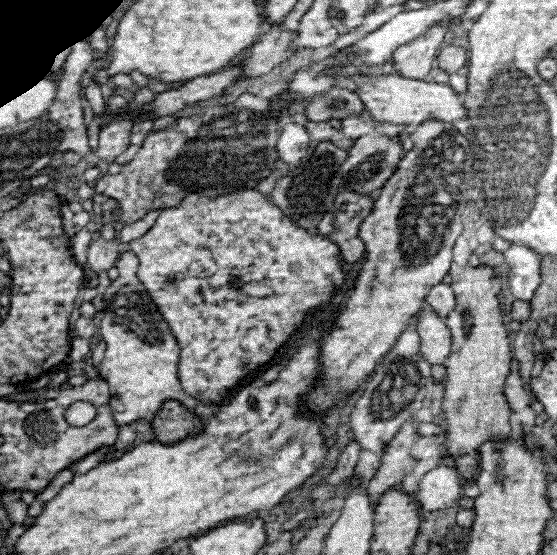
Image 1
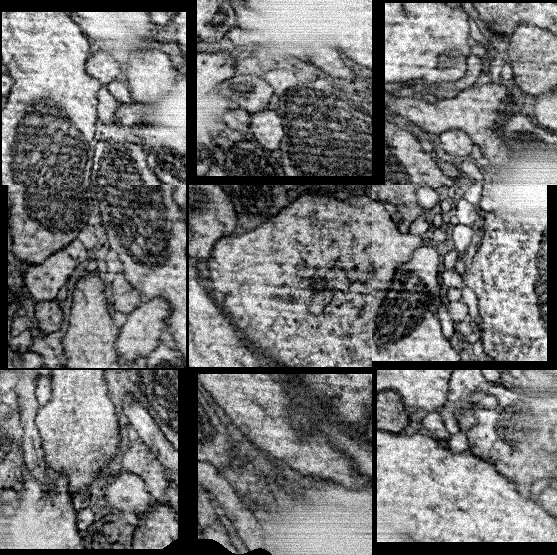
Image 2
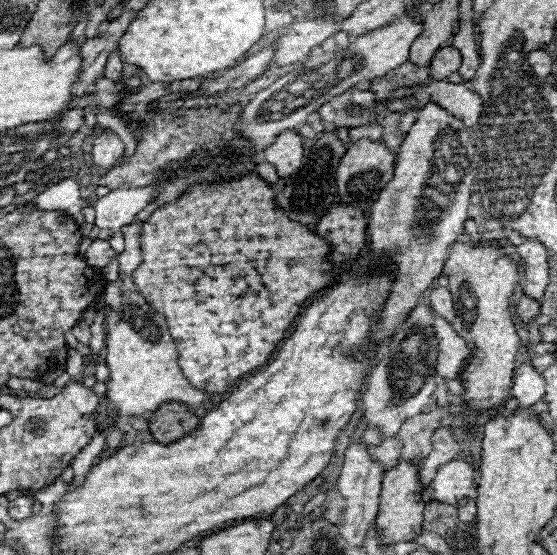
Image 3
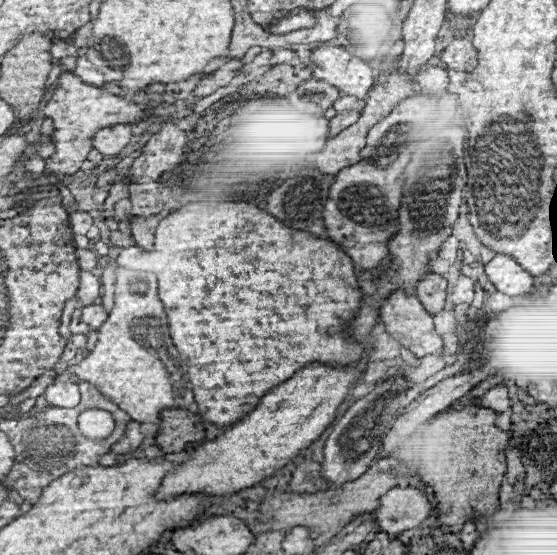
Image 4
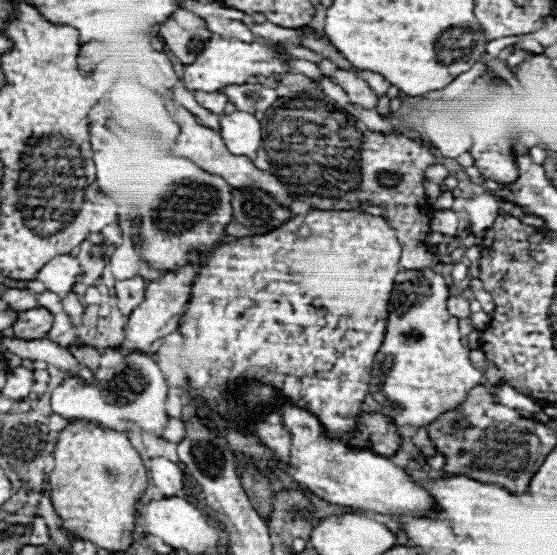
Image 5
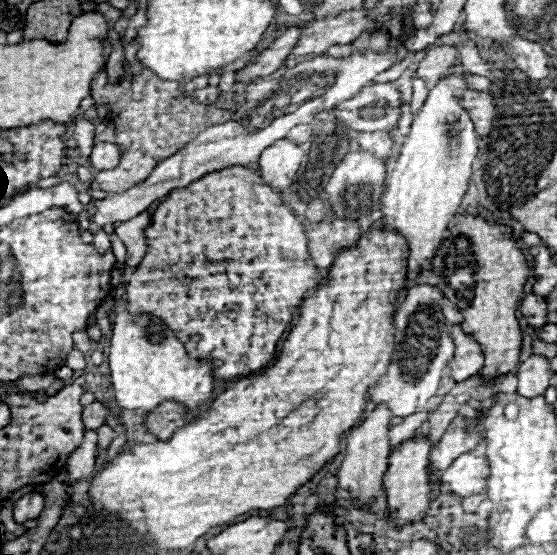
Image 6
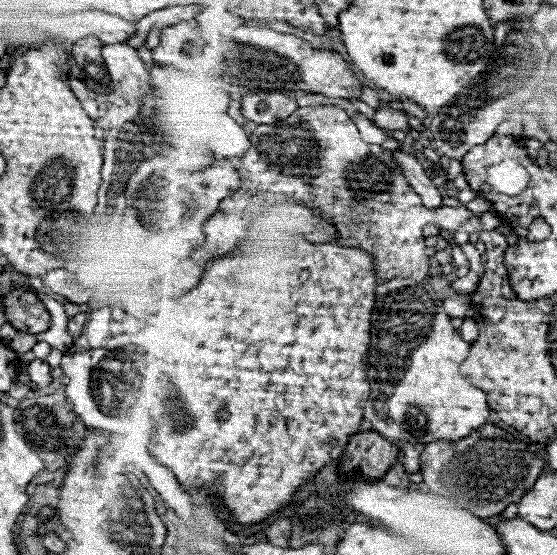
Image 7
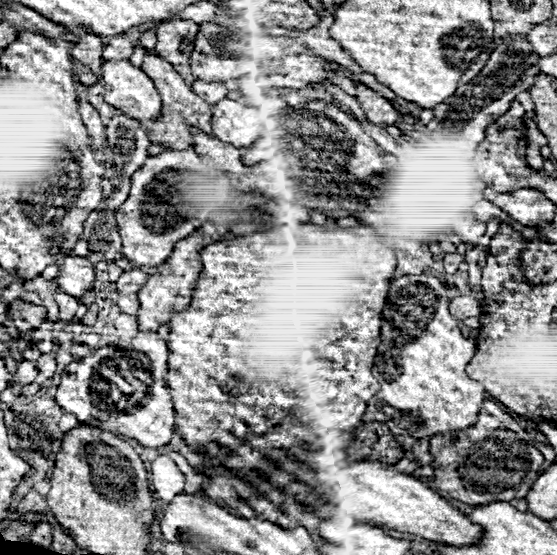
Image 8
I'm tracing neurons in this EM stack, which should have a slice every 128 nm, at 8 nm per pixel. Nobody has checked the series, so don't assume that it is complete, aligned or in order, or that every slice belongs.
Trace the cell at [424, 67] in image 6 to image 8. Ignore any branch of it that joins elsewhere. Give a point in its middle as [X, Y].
[86, 55]

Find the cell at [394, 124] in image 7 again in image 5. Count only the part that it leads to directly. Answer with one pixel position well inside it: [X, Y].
[358, 93]

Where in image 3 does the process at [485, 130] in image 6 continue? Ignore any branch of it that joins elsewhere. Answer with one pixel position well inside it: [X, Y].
[464, 104]

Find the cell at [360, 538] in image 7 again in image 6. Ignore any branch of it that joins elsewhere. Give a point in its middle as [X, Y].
[252, 542]

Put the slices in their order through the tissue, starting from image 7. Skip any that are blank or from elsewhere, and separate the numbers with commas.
7, 8, 5, 4, 2, 1, 3, 6

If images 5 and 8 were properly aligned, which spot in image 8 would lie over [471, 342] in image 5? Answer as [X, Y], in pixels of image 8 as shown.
[473, 349]

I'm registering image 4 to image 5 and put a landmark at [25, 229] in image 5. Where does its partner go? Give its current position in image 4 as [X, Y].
[531, 229]

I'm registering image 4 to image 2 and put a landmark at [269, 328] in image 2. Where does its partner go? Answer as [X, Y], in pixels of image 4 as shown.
[289, 331]

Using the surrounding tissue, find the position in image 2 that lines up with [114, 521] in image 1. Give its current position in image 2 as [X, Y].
[447, 508]

